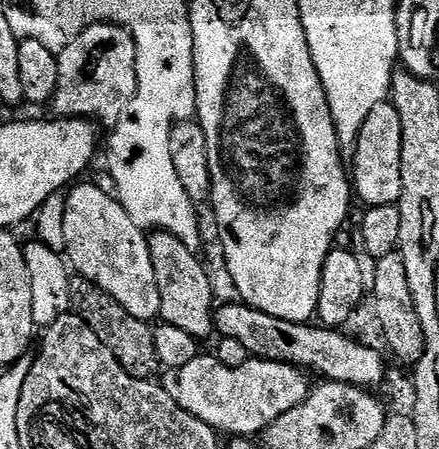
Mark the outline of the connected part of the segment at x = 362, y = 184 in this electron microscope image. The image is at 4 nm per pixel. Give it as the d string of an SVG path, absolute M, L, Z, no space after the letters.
M389 101L380 102L372 107L368 119L364 119L364 127L360 127L358 142L353 147L354 165L352 161L352 187L356 197L366 207L384 207L397 205L404 191L402 178L402 128L400 127L400 111Z

